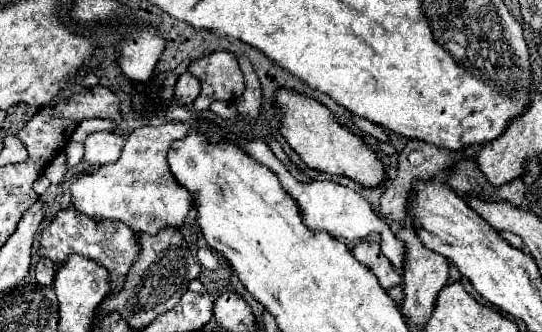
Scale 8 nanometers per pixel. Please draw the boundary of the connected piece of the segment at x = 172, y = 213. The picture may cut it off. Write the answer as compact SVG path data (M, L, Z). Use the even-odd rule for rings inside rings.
M171 121L159 127L139 127L127 137L125 149L117 163L97 167L93 173L81 175L71 185L71 201L75 209L89 217L123 221L135 233L157 233L163 227L181 227L193 203L189 199L189 191L183 191L183 187L173 179L173 173L165 163L165 155L171 143L183 139L183 135L191 129L207 135L211 143L225 139L219 129L201 123Z

